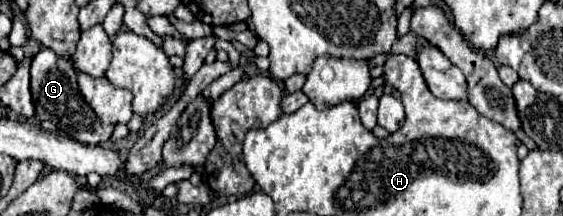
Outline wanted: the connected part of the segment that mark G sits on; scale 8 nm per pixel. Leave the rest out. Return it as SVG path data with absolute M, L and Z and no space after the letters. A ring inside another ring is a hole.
M45 48L31 60L31 94L37 112L45 112L45 118L55 122L59 132L73 136L73 140L85 146L99 146L107 142L115 130L113 124L103 124L97 114L85 104L79 88L77 88L77 74L69 60L63 60L53 50Z

